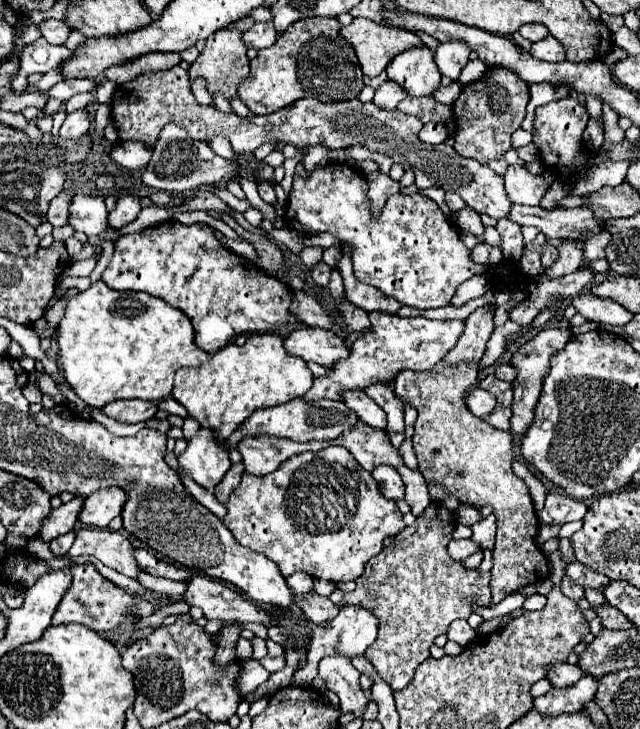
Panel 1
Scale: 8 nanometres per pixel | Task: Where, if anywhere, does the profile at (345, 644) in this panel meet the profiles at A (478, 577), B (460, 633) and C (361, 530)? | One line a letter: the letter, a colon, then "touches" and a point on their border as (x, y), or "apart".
A: touches (370, 613)
B: apart
C: apart

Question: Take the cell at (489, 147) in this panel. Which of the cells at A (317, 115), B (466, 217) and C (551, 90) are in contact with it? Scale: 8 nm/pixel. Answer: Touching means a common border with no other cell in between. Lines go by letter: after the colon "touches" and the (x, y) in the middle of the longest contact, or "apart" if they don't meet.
A: touches (468, 157)
B: apart
C: touches (526, 104)

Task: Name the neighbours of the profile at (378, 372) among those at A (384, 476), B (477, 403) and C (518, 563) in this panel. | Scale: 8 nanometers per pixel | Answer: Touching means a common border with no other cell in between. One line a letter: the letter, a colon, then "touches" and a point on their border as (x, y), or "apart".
A: apart
B: apart
C: touches (417, 370)

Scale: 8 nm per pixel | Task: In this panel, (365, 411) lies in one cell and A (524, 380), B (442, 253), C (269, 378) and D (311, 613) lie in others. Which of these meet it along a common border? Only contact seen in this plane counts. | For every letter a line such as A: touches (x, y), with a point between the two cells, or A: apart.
A: apart
B: apart
C: apart
D: apart

